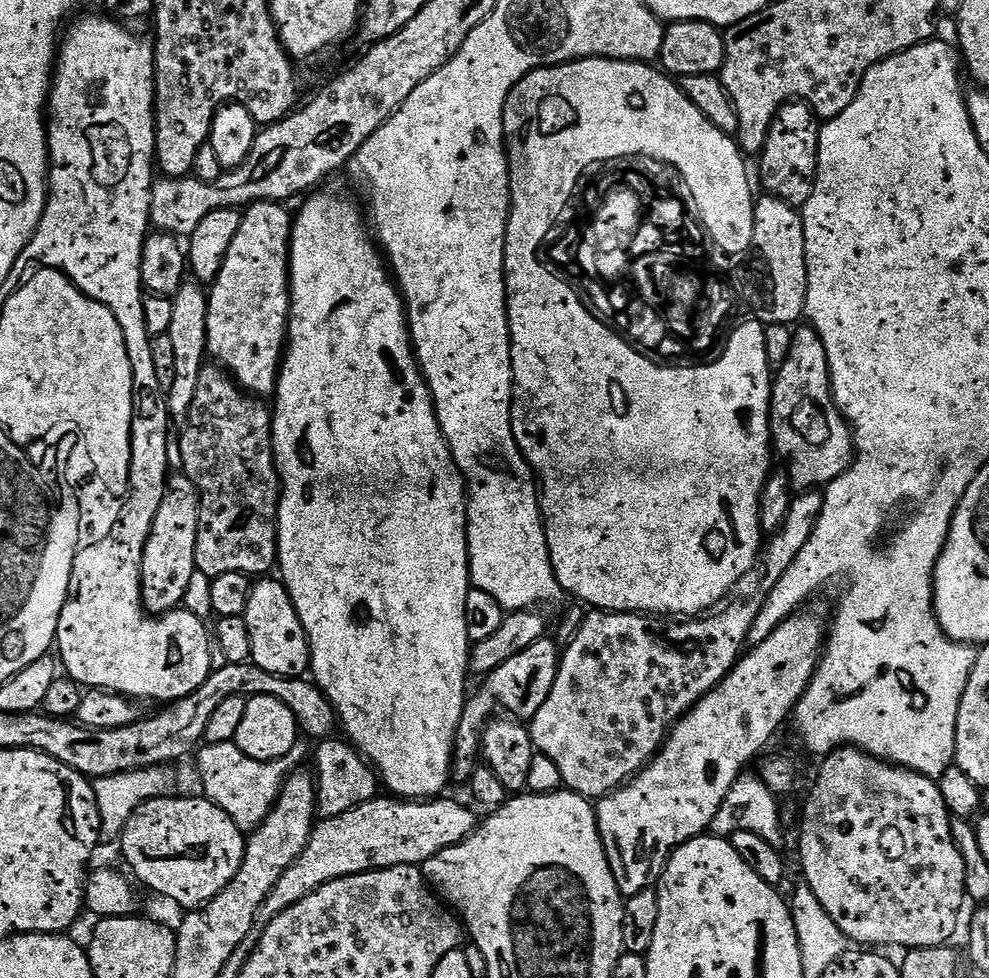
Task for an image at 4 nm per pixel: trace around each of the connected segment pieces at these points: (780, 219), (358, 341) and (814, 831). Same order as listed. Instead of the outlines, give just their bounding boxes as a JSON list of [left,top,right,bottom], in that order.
[[752,195,808,325],[271,194,470,800],[800,746,966,950]]

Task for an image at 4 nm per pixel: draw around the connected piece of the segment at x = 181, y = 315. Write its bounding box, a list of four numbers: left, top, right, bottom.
[166,282,209,421]

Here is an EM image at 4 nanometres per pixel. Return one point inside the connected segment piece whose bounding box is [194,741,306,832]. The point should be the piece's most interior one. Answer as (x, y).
(247, 789)

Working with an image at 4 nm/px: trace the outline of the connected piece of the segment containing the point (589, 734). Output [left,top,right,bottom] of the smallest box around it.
[530,490,824,798]

